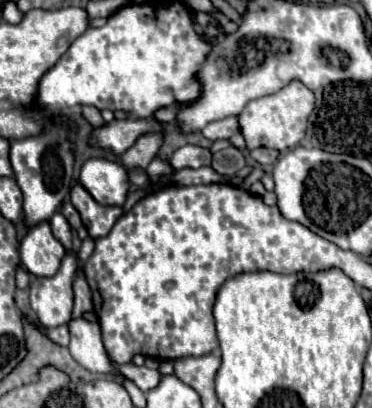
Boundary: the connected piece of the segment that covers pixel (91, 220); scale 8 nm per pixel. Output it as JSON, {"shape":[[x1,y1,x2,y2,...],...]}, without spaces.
{"shape":[[76,185,70,191,70,195,72,195,72,205,78,209,82,223,88,229,88,235,92,239,100,239,100,237,108,235,108,231,112,229,116,219,124,213,122,207,106,207,106,205,96,203,82,185]]}

